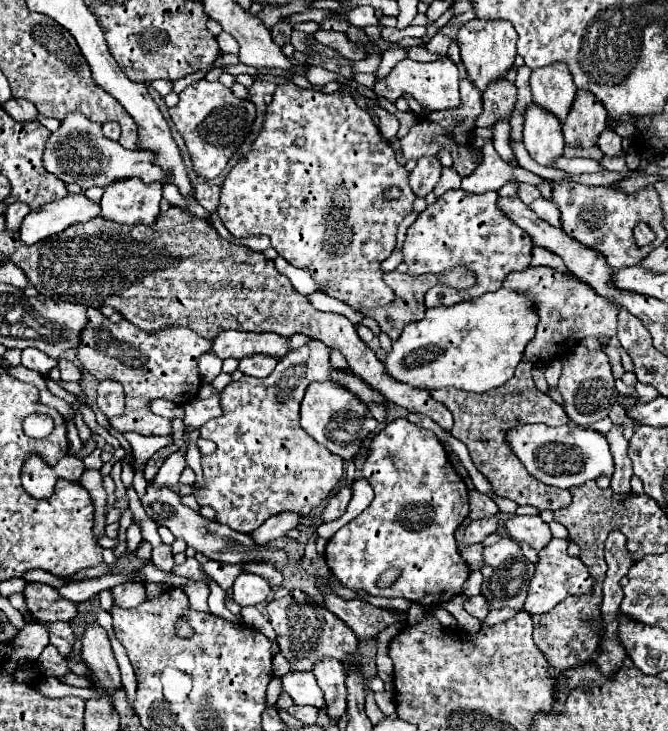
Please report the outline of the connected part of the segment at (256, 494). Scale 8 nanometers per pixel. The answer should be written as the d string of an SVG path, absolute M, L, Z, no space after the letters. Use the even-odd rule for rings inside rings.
M310 341L300 349L286 353L266 379L244 375L240 381L230 383L222 391L220 403L224 413L200 427L200 437L214 441L216 451L202 457L206 487L194 489L194 497L198 499L198 503L210 505L222 525L230 525L230 529L238 529L242 533L252 533L266 519L282 511L308 515L322 501L326 501L334 487L340 483L344 461L338 455L332 455L324 445L316 443L300 427L300 403L306 391L306 383L330 379L330 369L332 365L326 345L322 345L320 341Z

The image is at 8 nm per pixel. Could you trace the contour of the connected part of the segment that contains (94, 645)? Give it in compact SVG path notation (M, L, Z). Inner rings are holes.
M90 621L82 633L80 643L82 659L90 665L90 669L94 669L94 677L98 677L98 681L110 689L110 695L114 695L122 687L122 681L106 631L96 621Z

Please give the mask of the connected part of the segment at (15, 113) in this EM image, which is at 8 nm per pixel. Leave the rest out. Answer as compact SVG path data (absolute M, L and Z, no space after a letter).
M10 97L10 99L2 105L2 109L6 109L6 113L8 113L10 117L14 117L16 121L34 121L36 115L38 115L34 103L26 101L26 99L16 99L16 97Z

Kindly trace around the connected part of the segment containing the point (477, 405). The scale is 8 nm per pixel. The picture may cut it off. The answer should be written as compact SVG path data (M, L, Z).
M522 361L510 381L506 385L500 385L498 389L490 389L490 393L462 393L460 389L430 389L430 395L442 403L452 415L454 415L454 429L452 435L460 439L478 467L478 471L488 479L492 485L492 491L498 497L512 499L514 503L530 505L540 511L550 509L562 509L568 507L572 501L572 495L564 489L542 485L538 479L530 477L524 465L510 453L510 447L506 445L506 431L518 424L544 423L557 427L570 421L564 409L554 403L546 393L538 391L532 381L532 363Z

